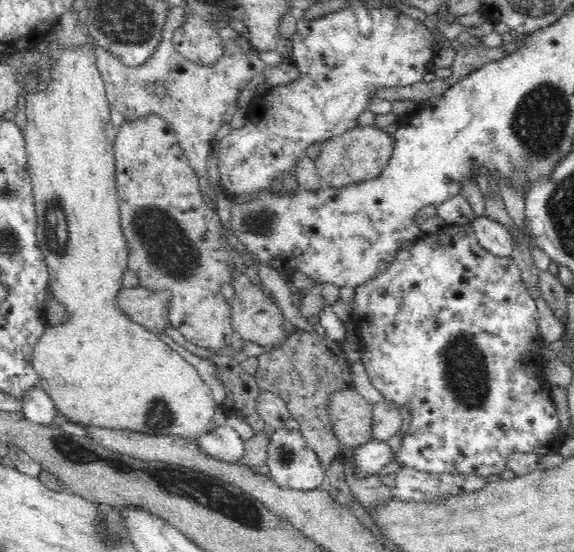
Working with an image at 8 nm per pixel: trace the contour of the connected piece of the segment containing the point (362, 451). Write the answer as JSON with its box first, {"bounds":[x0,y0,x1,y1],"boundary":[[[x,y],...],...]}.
{"bounds":[353,438,394,478],"boundary":[[[373,438],[371,441],[360,445],[354,449],[353,462],[355,462],[355,472],[359,478],[377,474],[385,465],[391,463],[394,453],[389,444]]]}

